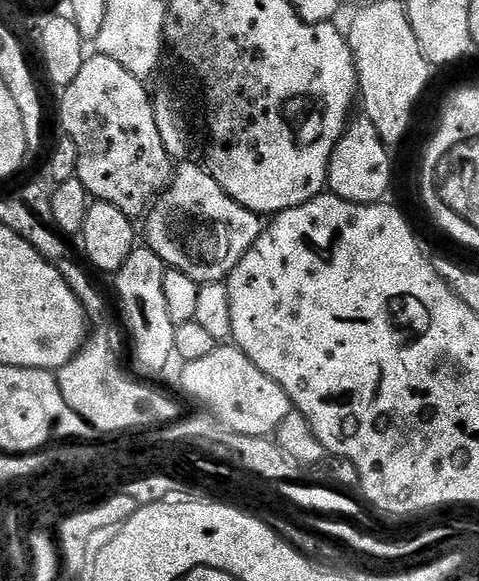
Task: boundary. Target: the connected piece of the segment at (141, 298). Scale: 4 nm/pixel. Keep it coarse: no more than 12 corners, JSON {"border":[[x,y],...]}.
{"border":[[136,248],[114,274],[118,314],[136,366],[158,377],[174,362],[162,292],[164,261]]}

